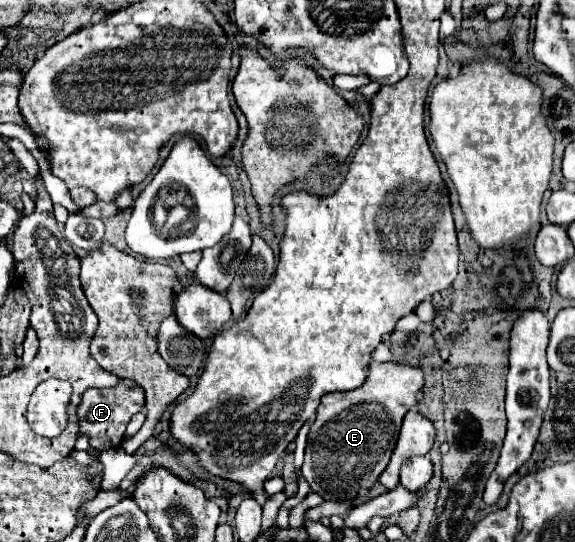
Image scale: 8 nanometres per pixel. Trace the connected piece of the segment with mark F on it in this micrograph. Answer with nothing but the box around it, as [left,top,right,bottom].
[78,380,144,450]

